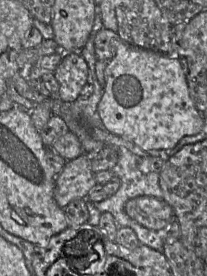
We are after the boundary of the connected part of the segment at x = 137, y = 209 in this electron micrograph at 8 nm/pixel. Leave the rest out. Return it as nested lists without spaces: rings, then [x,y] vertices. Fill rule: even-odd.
[[[139,196],[125,204],[127,215],[151,230],[162,230],[176,220],[172,207],[163,199]]]

